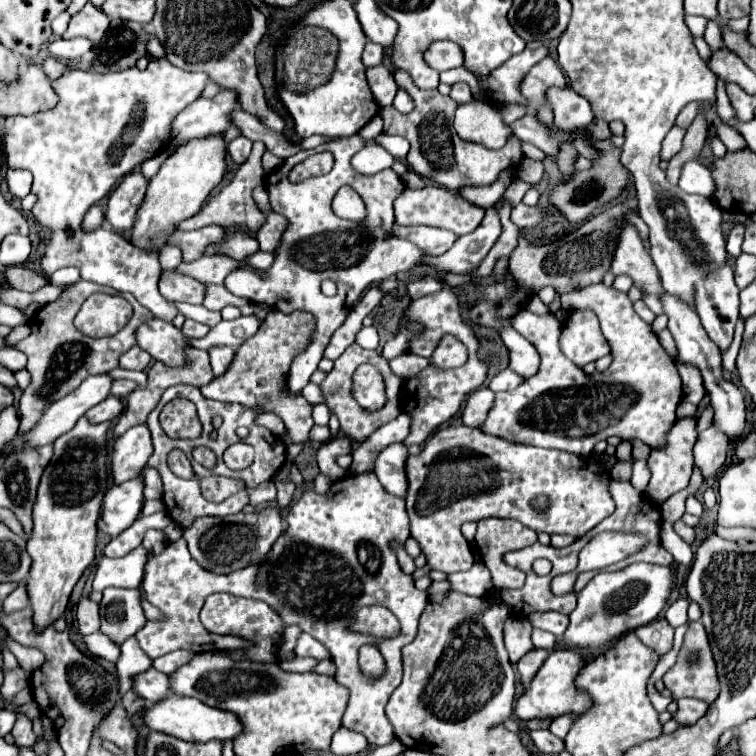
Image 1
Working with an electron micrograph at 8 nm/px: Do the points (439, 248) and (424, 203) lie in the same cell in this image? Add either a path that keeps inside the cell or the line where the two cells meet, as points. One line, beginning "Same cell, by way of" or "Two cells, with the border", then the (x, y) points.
Two cells, with the border (396, 223), (404, 227), (410, 225), (432, 226), (453, 232), (458, 237)

